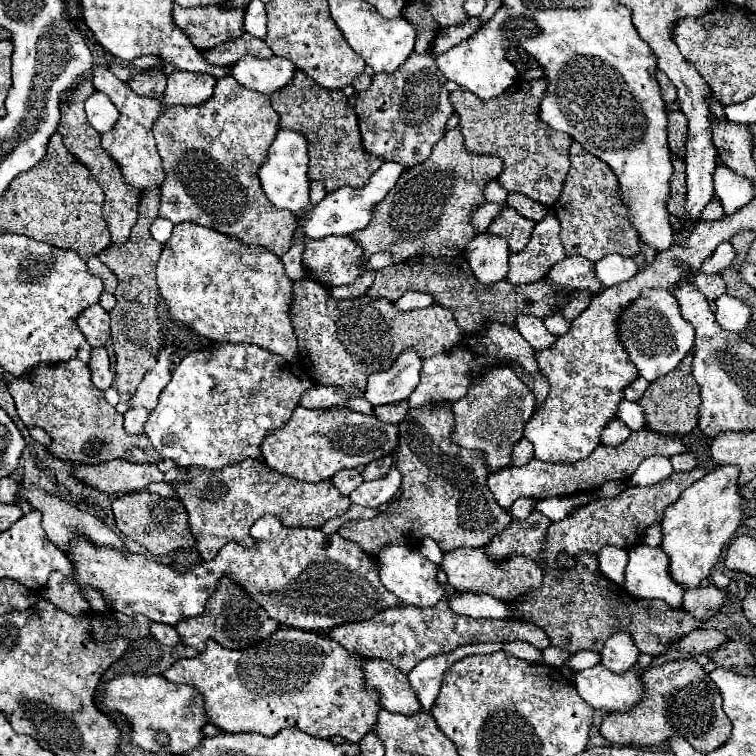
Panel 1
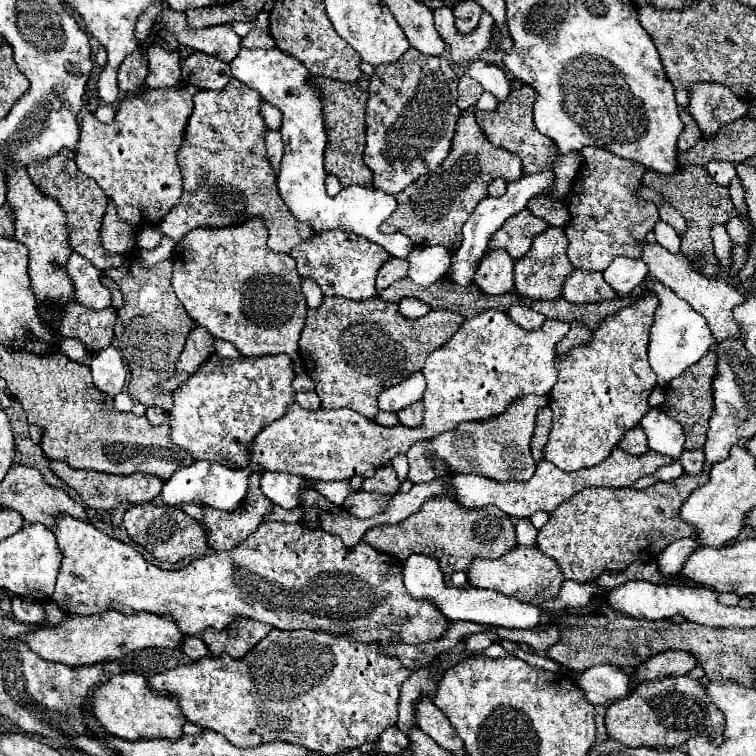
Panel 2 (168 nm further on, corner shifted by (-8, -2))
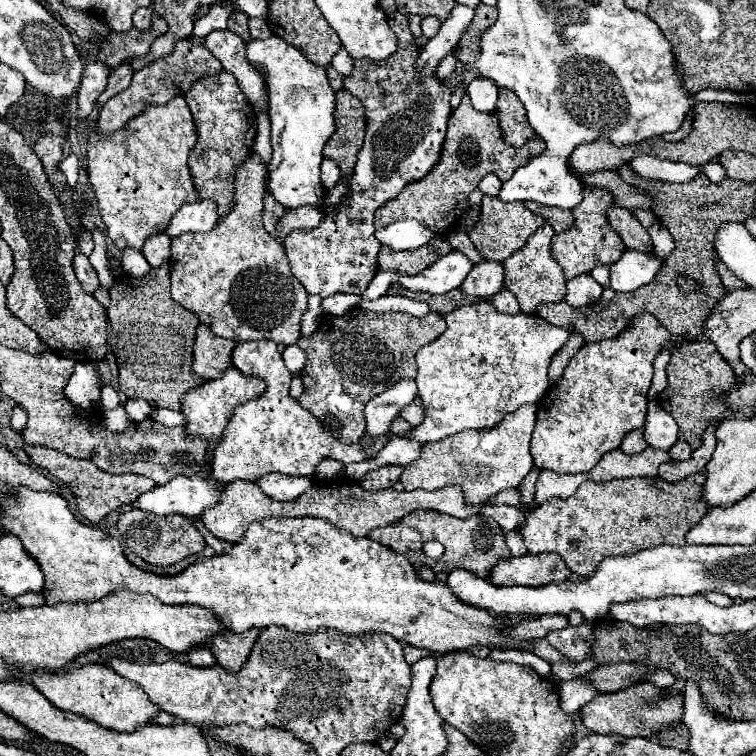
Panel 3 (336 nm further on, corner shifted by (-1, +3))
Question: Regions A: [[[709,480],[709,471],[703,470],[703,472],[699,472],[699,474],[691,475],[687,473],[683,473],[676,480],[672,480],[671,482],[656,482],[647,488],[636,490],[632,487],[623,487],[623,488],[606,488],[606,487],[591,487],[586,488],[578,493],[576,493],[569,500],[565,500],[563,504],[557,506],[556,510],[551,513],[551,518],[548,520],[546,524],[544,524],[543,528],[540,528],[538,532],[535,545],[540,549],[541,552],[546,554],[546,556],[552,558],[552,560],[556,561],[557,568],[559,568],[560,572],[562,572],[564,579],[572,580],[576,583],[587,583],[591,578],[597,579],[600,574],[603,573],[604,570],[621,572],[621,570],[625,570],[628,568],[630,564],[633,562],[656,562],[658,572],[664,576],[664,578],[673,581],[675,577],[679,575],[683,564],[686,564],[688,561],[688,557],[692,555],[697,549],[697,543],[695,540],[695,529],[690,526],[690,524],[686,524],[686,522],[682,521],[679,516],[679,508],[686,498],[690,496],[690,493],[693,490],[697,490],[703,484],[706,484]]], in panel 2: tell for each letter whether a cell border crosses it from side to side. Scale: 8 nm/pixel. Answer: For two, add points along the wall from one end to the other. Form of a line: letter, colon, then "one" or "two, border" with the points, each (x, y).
A: two, border (693, 536), (681, 537), (672, 541), (656, 557), (655, 561)

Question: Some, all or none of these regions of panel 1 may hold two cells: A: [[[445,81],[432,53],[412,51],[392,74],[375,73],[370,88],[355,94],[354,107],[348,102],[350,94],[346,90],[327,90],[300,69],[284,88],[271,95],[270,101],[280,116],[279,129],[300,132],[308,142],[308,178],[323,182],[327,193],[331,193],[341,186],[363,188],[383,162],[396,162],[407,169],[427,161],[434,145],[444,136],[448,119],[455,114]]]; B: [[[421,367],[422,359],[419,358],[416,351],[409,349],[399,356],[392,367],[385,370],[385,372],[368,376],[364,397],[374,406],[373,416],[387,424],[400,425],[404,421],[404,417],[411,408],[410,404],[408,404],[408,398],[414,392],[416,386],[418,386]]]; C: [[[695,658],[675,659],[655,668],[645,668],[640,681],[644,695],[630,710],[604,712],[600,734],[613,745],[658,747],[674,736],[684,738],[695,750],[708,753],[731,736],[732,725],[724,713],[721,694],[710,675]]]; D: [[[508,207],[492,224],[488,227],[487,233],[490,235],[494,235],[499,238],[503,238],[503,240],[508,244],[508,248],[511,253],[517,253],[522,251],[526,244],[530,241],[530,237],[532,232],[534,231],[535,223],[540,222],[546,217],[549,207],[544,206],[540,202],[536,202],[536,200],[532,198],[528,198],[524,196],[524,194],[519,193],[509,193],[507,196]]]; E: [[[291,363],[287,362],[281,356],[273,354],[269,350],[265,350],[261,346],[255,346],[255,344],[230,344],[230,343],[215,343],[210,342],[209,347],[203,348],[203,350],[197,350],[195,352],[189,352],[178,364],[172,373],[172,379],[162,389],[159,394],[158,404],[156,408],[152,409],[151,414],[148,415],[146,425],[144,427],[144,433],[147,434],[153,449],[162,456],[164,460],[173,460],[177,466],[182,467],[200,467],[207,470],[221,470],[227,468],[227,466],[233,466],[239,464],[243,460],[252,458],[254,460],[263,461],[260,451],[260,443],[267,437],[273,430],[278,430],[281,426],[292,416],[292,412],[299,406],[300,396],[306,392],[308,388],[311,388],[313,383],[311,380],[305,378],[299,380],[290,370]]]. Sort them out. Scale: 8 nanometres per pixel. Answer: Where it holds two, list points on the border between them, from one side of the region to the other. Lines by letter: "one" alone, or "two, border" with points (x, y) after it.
A: two, border (353, 107), (357, 118), (361, 146), (367, 153), (383, 161)
B: two, border (407, 401), (403, 399), (393, 403), (374, 406)
C: one
D: two, border (508, 207), (512, 207), (534, 223)
E: one

